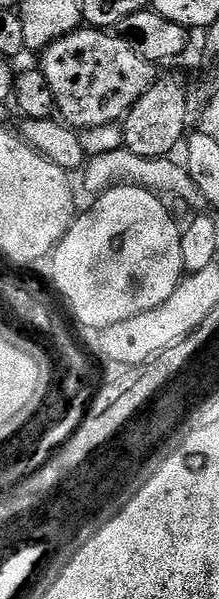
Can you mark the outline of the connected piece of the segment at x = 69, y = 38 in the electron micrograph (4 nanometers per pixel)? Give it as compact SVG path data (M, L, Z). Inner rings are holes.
M83 26L69 35L62 36L43 49L39 70L45 74L49 88L53 91L56 111L68 127L76 130L100 128L122 121L133 105L151 88L156 81L156 67L136 54L131 46L117 34Z

